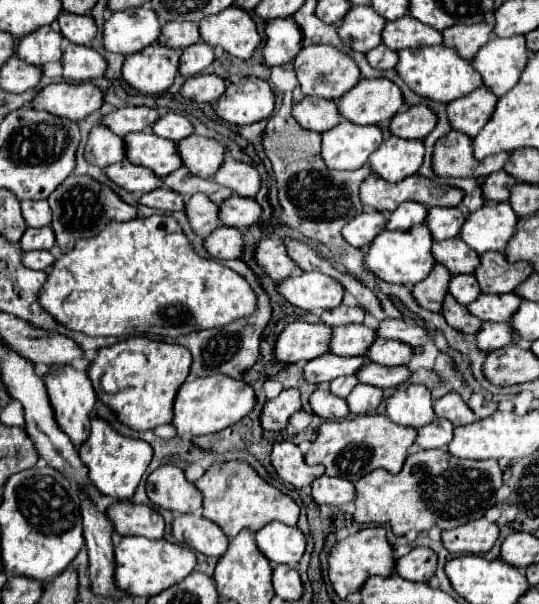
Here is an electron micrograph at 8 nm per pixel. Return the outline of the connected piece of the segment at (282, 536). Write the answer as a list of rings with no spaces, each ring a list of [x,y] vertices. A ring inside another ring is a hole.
[[[271,521],[255,533],[259,551],[273,563],[297,565],[305,553],[305,537],[297,527],[289,527],[279,521]]]

